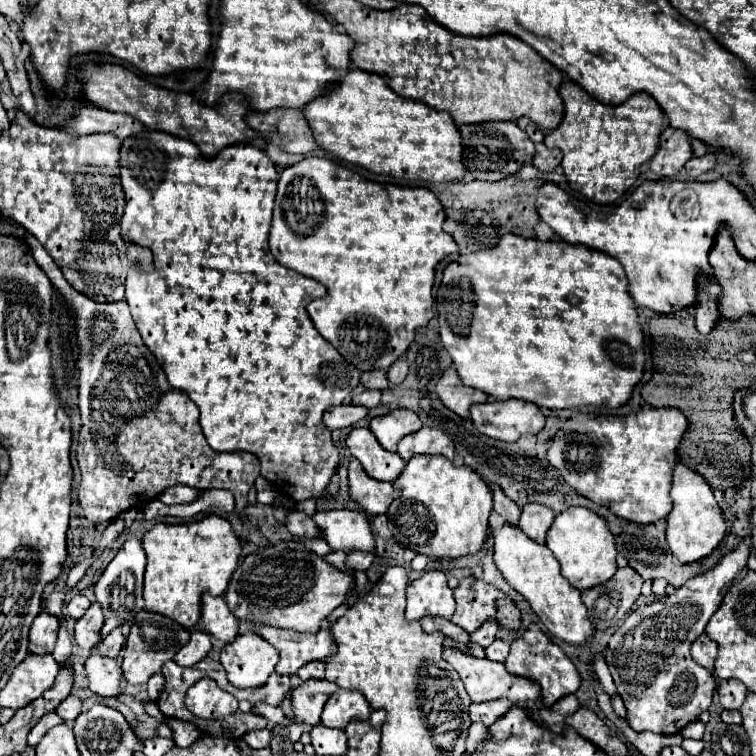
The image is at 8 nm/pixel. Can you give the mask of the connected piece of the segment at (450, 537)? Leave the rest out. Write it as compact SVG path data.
M413 457L395 479L401 497L387 511L395 541L433 559L477 553L487 537L487 519L493 509L491 489L469 467L455 467L445 457Z

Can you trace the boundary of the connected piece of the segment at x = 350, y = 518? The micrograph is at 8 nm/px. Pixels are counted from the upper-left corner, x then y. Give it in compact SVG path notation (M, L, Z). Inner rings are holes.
M333 509L313 515L325 533L325 541L335 551L375 551L375 535L371 531L365 511Z

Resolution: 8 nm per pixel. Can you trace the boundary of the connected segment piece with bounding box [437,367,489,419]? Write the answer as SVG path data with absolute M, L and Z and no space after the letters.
M449 367L439 379L437 395L445 407L449 407L451 411L455 411L459 417L465 417L465 419L469 417L469 407L473 403L485 403L489 399L487 393L463 385L453 367Z

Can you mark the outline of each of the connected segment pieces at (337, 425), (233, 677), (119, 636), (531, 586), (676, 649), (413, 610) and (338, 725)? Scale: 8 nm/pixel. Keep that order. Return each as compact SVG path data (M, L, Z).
M339 405L339 407L327 409L327 413L323 415L323 423L331 431L333 429L345 429L345 427L351 427L357 421L365 419L367 413L369 413L369 409L363 405Z
M257 633L239 635L221 651L221 665L225 667L229 683L241 689L265 685L277 661L279 653L275 653L275 647Z
M117 627L117 629L113 629L113 631L97 645L97 649L99 649L99 653L105 655L105 657L117 657L119 651L121 651L121 647L123 647L123 641L125 641L125 637L123 637L123 633L121 633L121 627Z
M505 523L501 529L493 529L491 533L495 541L495 563L507 583L529 601L531 609L551 635L573 645L583 645L593 635L593 625L587 617L581 593L561 575L559 563L547 545L533 541L519 527L509 523Z
M739 541L735 551L727 553L711 573L693 577L671 595L637 607L609 639L605 661L625 703L627 723L633 731L673 735L711 707L717 687L715 677L693 661L689 649L719 609L727 589L743 575L751 551L747 541Z
M425 571L407 587L407 621L417 621L425 615L439 615L449 619L453 611L455 599L443 571Z
M339 689L323 707L323 725L333 729L345 729L351 721L365 721L371 715L371 707L361 693Z

